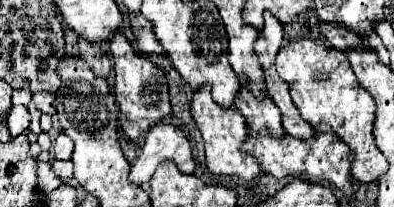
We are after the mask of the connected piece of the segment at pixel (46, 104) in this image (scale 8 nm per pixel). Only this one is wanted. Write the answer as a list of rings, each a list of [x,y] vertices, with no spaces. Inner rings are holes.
[[[37,92],[33,94],[33,102],[37,104],[37,108],[41,112],[47,112],[47,114],[55,114],[55,94],[49,94],[49,92]]]

